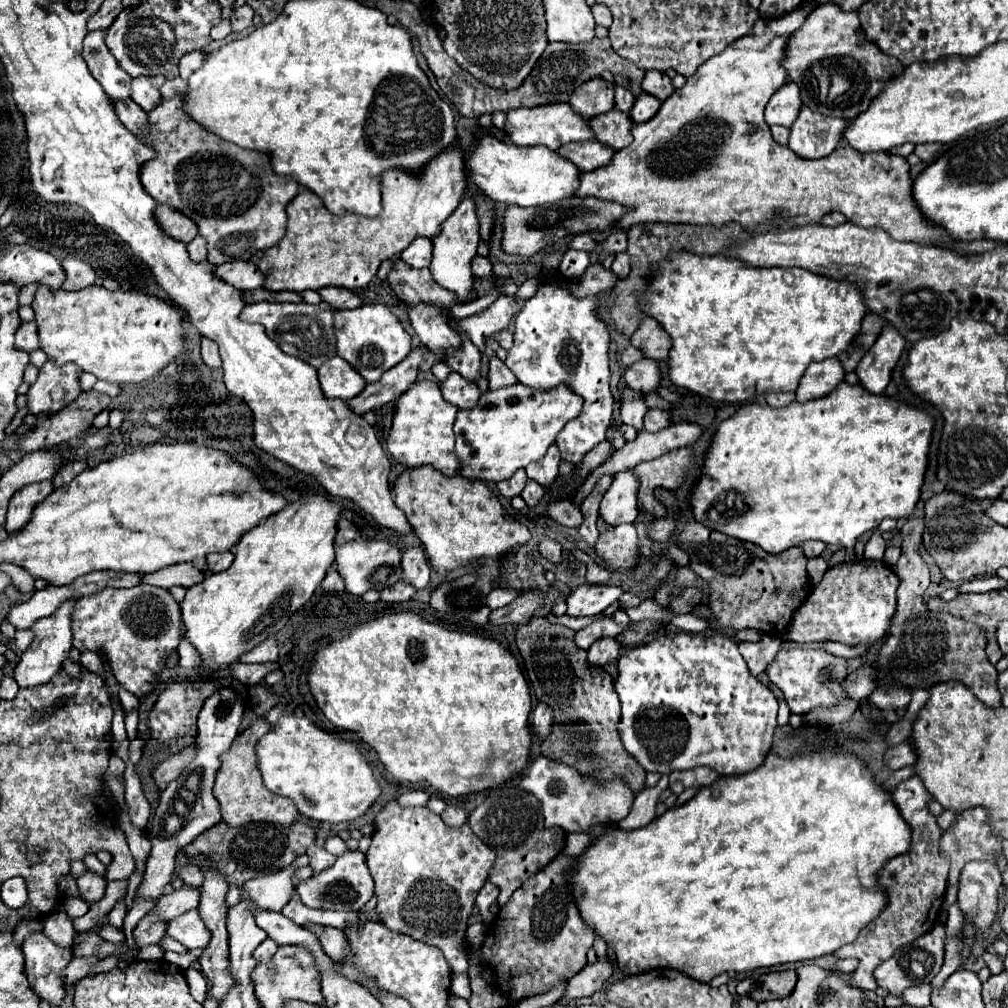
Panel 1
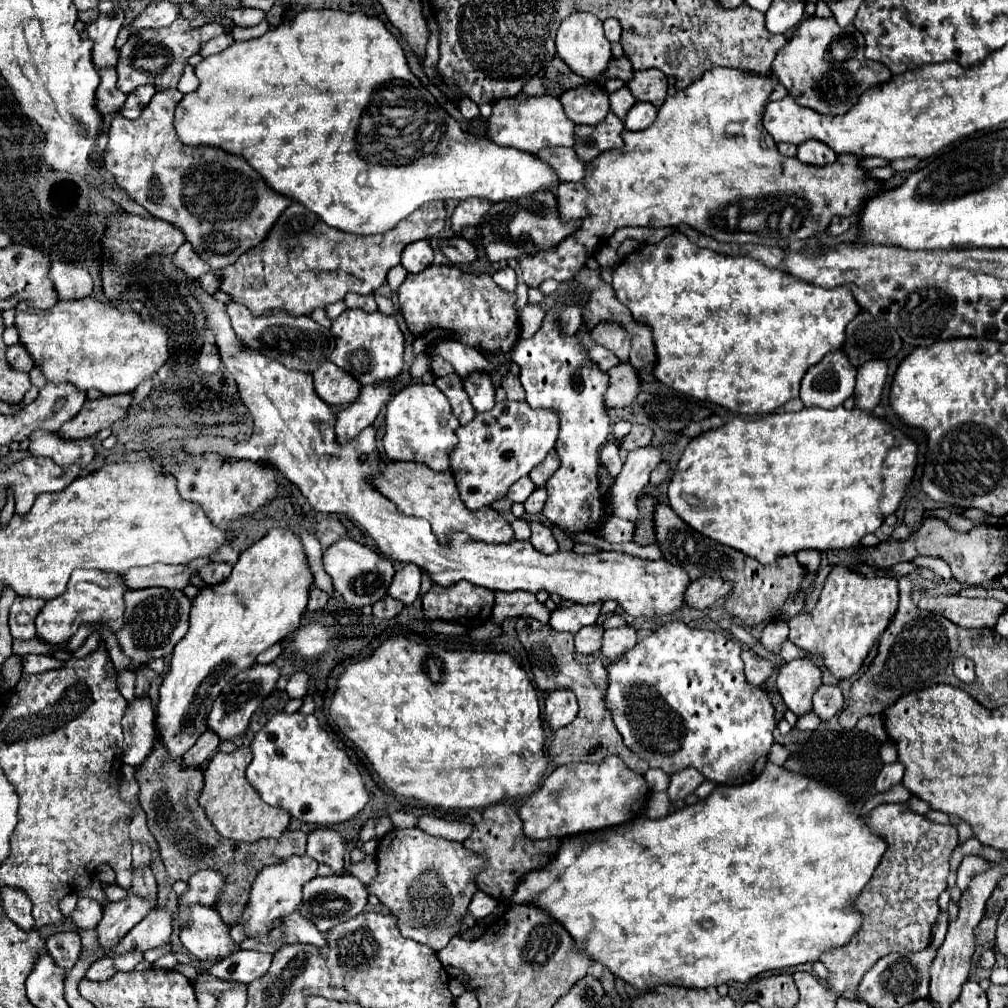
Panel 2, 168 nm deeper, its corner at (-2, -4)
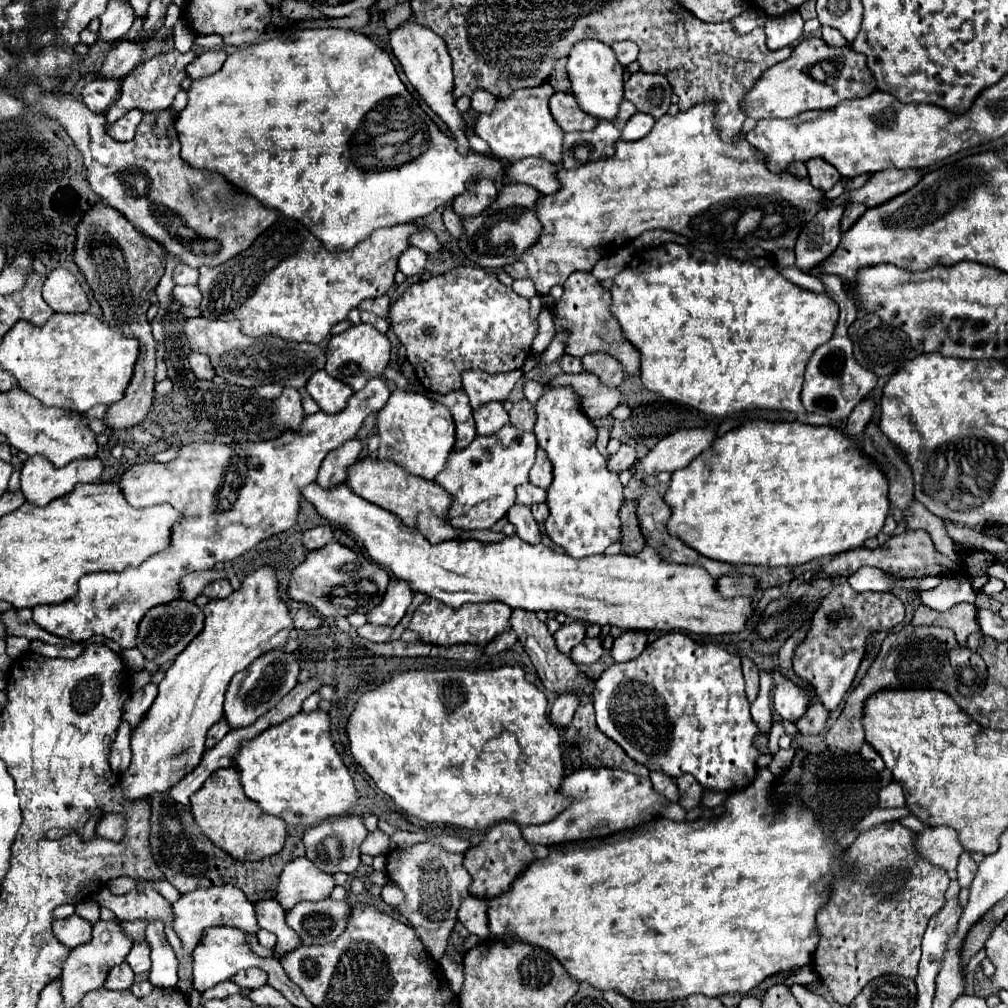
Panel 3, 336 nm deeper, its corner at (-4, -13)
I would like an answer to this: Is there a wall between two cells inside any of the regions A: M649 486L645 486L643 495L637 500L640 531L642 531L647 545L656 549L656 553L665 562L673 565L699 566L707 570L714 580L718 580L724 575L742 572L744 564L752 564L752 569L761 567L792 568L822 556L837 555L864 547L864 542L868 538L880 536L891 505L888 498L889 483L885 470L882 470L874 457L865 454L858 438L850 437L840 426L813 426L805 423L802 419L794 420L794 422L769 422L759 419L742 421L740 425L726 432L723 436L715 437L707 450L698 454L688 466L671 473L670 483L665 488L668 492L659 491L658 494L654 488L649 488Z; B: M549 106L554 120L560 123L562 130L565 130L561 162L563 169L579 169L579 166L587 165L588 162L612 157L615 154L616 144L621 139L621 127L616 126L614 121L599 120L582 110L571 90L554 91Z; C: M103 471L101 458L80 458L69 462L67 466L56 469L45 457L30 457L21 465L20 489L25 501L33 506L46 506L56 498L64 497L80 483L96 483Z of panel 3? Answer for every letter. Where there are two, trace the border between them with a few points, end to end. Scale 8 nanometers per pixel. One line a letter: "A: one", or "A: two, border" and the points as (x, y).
A: two, border (662, 492), (662, 499), (670, 512), (665, 524), (669, 533), (707, 557), (742, 568)
B: two, border (599, 120), (591, 130), (577, 130), (565, 133)
C: one

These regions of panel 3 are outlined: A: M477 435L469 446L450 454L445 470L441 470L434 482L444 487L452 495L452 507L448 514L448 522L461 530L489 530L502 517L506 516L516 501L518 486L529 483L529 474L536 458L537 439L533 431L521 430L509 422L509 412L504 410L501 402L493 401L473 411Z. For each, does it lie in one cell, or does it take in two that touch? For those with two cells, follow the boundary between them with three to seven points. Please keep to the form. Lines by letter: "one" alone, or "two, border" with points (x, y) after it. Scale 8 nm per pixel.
A: two, border (508, 420), (494, 433), (477, 435)

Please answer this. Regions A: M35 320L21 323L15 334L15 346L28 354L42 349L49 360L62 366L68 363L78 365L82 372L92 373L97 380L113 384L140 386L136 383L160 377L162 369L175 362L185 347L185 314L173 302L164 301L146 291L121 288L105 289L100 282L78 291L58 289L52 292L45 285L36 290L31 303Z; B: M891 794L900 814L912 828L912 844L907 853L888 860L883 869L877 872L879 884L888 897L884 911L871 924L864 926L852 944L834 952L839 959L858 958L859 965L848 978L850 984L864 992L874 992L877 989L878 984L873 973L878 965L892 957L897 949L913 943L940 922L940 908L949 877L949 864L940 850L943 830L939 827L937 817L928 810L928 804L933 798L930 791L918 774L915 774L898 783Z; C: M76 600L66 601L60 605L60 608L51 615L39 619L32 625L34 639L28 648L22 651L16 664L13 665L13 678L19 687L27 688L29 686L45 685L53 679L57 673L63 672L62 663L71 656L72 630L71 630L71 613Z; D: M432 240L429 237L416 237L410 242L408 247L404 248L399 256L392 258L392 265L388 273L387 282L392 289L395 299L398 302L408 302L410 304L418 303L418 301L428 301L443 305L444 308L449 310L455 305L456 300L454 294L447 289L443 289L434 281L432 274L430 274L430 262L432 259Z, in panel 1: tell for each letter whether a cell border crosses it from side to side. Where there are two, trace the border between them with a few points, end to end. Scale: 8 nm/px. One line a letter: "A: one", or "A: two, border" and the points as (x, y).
A: two, border (35, 319), (37, 334), (40, 348)
B: one
C: one
D: two, border (398, 256), (411, 266), (428, 268)

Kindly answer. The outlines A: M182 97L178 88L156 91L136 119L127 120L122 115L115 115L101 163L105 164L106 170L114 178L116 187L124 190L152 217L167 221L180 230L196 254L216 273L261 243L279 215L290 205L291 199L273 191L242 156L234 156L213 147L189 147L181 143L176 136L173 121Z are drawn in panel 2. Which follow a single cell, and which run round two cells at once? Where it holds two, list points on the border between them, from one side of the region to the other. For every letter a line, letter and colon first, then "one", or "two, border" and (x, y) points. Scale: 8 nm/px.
A: one

